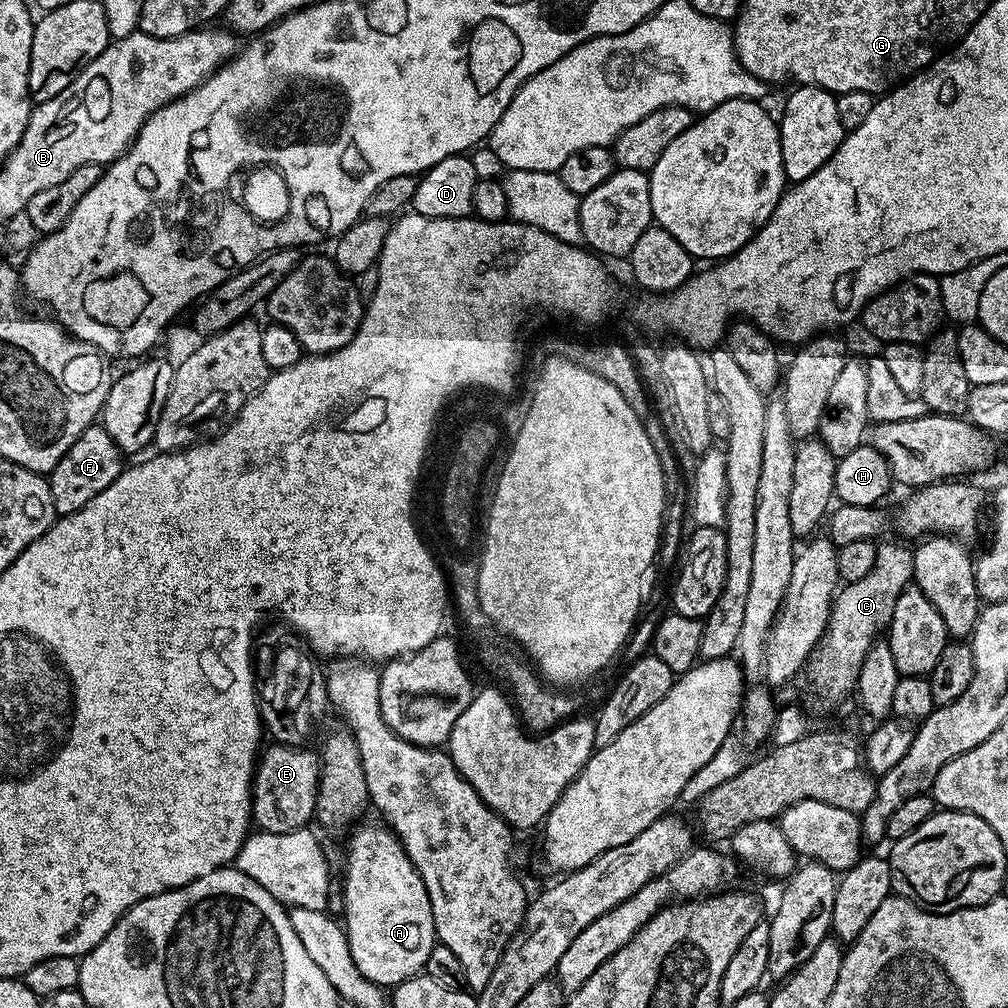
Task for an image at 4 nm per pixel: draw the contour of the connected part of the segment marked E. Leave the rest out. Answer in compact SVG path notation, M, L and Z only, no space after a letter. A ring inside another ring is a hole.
M269 743L259 753L252 781L252 818L261 833L286 834L305 827L316 815L316 795L320 785L320 753L311 747L291 748Z

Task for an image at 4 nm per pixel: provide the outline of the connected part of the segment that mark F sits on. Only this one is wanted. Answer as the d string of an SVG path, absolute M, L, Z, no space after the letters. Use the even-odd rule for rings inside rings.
M102 426L87 428L78 438L78 442L74 442L74 446L70 446L66 454L62 454L58 466L54 466L54 470L50 473L48 485L54 498L57 517L69 516L82 510L86 502L102 494L102 490L106 490L110 482L120 477L122 471L120 459L122 453L119 446L114 442L114 438L110 438L110 434L106 434Z

